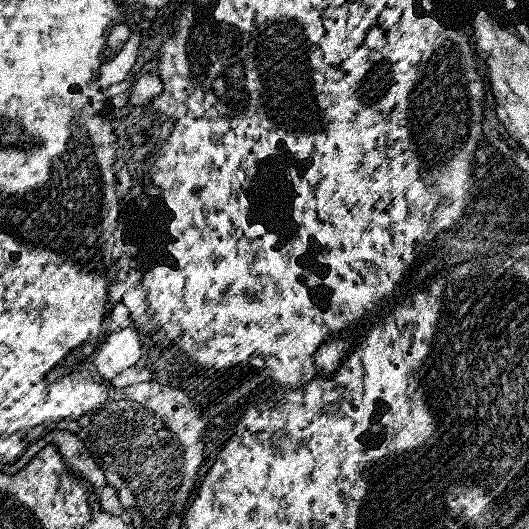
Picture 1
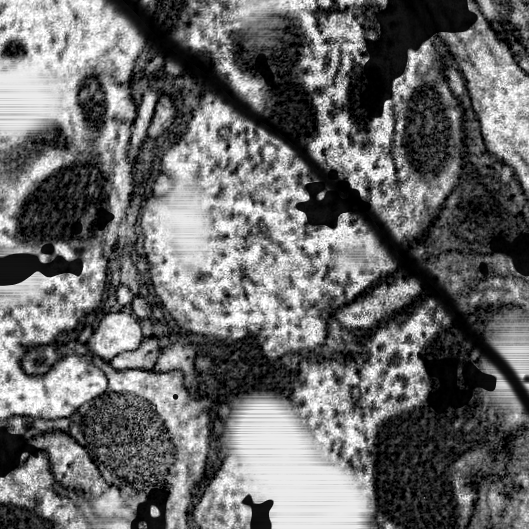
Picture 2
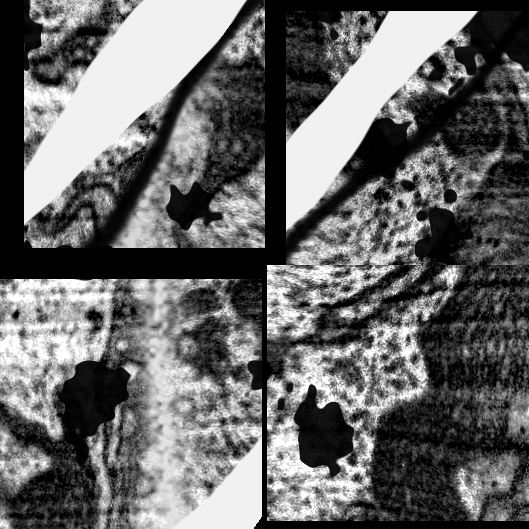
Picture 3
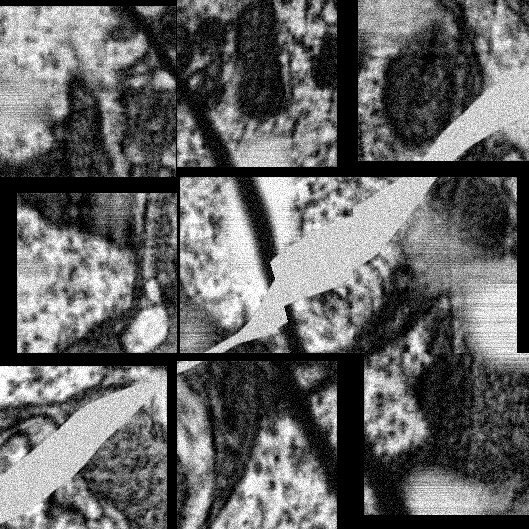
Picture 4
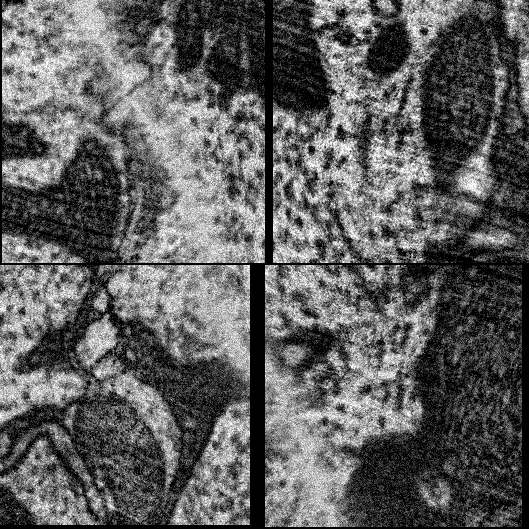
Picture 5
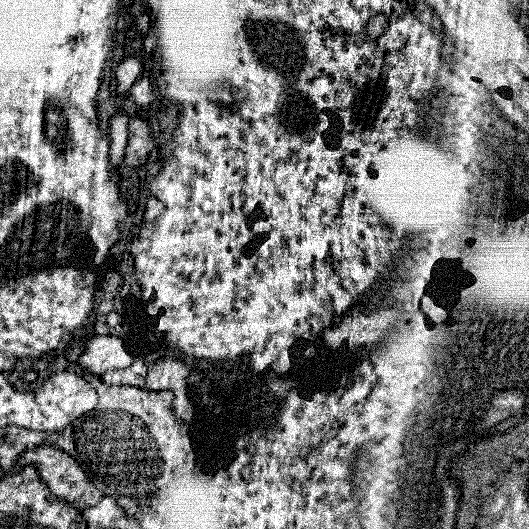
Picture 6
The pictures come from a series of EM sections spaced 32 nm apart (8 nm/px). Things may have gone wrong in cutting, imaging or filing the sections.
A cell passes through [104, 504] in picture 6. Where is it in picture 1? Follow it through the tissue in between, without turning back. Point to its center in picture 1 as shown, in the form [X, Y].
[109, 498]

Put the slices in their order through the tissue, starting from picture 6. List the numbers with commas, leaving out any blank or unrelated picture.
6, 2, 3, 4, 1, 5

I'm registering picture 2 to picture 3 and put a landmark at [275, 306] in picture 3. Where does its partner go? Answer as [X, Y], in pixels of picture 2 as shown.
[289, 313]

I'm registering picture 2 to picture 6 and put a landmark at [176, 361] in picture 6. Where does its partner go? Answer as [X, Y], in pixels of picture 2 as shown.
[185, 339]

